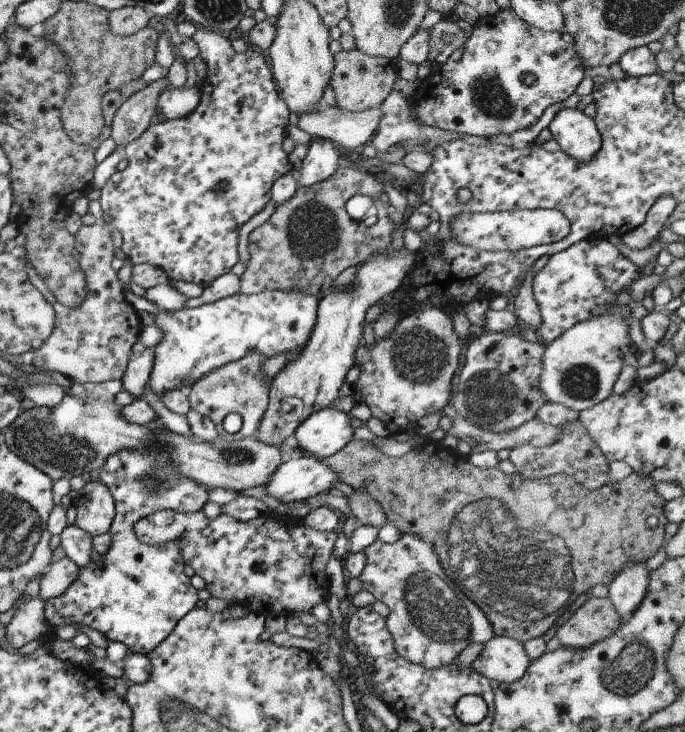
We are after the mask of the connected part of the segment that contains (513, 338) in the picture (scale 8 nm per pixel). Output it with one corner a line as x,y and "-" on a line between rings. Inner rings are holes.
481,333
478,338
467,343
463,362
459,370
451,377
451,388
448,402
453,406
455,418
469,421
475,427
491,433
503,433
522,425
525,421
535,418
537,410
547,401
544,392
538,385
542,373
541,357
545,344
540,340
536,342
525,341
519,335
498,333

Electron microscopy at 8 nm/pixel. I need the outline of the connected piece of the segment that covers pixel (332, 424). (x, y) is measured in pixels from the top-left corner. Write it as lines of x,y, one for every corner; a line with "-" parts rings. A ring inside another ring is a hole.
327,406
310,414
294,430
290,442
317,459
335,454
352,439
349,414

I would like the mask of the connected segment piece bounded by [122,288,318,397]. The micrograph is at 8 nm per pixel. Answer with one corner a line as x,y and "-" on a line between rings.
123,289
124,299
140,315
149,313
153,316
155,326
163,332
162,340
154,346
154,359
147,384
156,396
161,397
166,392
179,389
184,385
190,385
198,378
216,369
225,363
239,360
248,350
254,350
269,358
274,354
286,354
290,361
298,350
306,344
310,330
316,319
318,300
301,291
270,291
264,290
254,295
244,295
239,292
233,296
198,305
193,308
183,308
175,311
158,309
154,303
150,303
145,297
132,293
130,289

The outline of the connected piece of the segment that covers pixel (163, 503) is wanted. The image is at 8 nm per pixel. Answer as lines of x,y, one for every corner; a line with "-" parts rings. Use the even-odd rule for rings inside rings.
151,447
148,451
121,449
107,455
98,470
98,479
107,486
114,502
114,517
108,533
112,536
105,554
97,562
89,561
79,568
75,580
63,594
43,600
44,621
51,630
57,626
87,627
103,634
108,641
121,642
127,653
146,655
174,629
175,623
189,612
197,602
197,591
183,573
183,559
175,556
174,547
167,545
147,546
135,536
133,525
147,515
170,510
178,513
194,513
202,510
209,489
198,485
192,478
181,477
179,469
170,457
170,448

